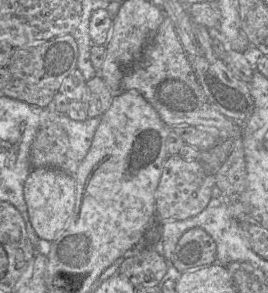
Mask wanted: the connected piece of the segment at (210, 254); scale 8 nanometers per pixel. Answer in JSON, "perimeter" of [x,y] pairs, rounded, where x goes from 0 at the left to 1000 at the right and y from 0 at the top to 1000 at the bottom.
{"perimeter":[[[713,778],[664,819],[631,894],[664,932],[709,925],[806,894],[810,840],[791,809],[750,778]]]}

